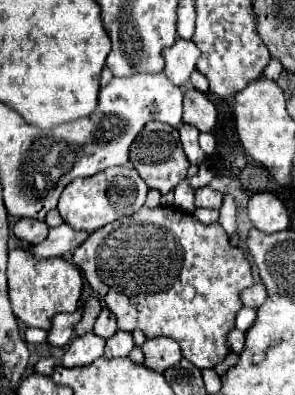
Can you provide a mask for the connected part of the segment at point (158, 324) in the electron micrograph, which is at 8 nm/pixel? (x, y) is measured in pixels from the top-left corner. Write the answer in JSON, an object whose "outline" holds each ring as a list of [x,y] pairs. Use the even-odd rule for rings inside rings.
{"outline":[[[178,207],[142,209],[132,217],[118,219],[94,231],[74,251],[72,261],[82,271],[86,283],[116,315],[118,329],[128,333],[140,329],[148,339],[170,337],[180,345],[182,355],[200,369],[212,369],[232,353],[228,333],[234,329],[236,313],[244,307],[240,293],[252,287],[254,277],[244,249],[230,245],[228,233],[220,223],[204,225],[192,213],[180,211]]]}

